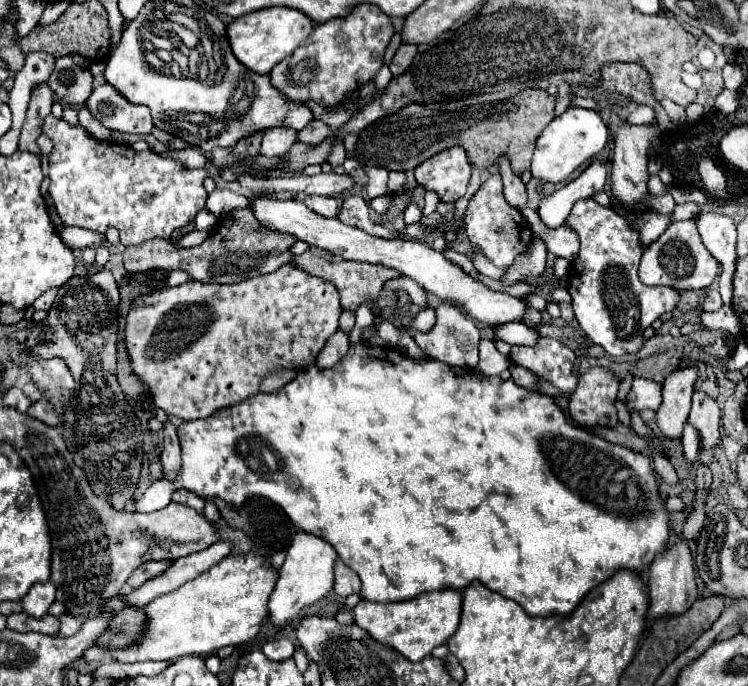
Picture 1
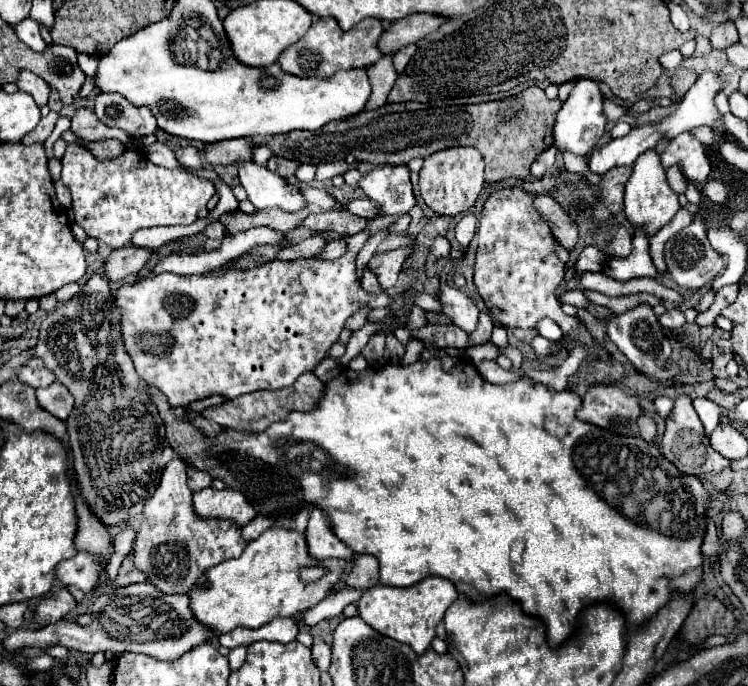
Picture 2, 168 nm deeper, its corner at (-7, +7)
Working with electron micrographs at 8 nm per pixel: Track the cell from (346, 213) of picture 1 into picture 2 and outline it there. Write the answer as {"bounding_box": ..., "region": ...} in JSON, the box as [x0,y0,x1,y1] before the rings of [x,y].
{"bounding_box":[302,206,366,234],"region":[[[342,206],[340,210],[332,210],[332,212],[322,212],[322,214],[310,214],[302,224],[302,228],[308,230],[332,230],[338,234],[358,234],[360,230],[366,228],[366,218],[354,216],[352,212],[348,212],[346,206]]]}

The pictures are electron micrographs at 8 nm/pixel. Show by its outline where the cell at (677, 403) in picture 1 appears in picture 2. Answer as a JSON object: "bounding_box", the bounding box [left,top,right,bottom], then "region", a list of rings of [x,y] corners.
{"bounding_box":[662,394,730,474],"region":[[[680,394],[674,400],[674,408],[670,412],[670,416],[666,418],[666,430],[664,430],[664,438],[662,438],[662,454],[666,456],[666,460],[670,460],[682,474],[708,474],[708,472],[720,472],[722,468],[726,468],[730,462],[722,456],[718,456],[714,450],[710,450],[710,442],[708,436],[702,430],[702,422],[692,406],[692,398],[686,394]]]}

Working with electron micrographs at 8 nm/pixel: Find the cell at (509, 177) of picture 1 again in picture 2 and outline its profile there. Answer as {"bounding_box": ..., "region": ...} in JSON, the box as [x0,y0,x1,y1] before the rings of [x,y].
{"bounding_box":[530,194,578,250],"region":[[[530,194],[534,208],[540,212],[540,216],[550,224],[554,238],[568,250],[574,248],[578,240],[578,226],[576,222],[560,208],[556,200],[552,200],[548,194]]]}

